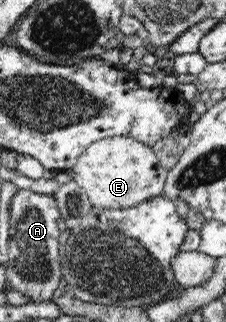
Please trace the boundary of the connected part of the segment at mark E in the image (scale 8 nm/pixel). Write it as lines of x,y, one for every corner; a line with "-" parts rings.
107,137
92,142
72,169
73,180
88,196
91,206
130,208
161,195
167,178
151,148
131,137

